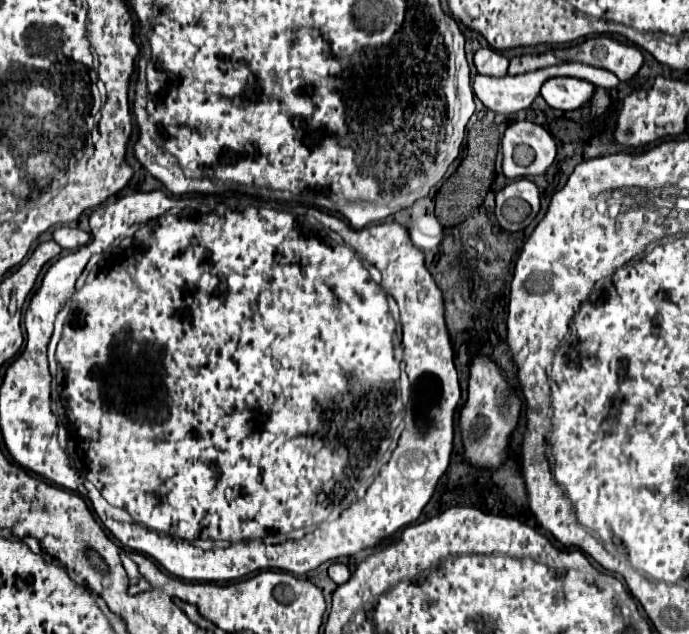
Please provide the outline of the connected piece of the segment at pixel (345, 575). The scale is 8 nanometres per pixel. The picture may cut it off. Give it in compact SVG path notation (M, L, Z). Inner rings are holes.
M334 562L334 564L330 564L330 568L328 568L328 576L330 576L336 584L344 584L344 582L350 580L350 570L348 570L346 564Z

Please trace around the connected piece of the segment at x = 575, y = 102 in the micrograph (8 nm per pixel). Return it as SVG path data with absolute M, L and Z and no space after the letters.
M550 78L542 84L542 98L548 106L556 110L576 110L590 100L594 94L594 84L578 78Z

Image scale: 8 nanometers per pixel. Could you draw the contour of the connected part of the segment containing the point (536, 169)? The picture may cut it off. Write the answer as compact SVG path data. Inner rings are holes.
M514 122L506 128L504 138L502 138L502 172L508 180L514 178L526 178L526 176L536 176L536 174L544 174L546 168L554 162L556 156L556 142L550 136L550 132L546 132L542 126L534 124L534 122ZM516 144L528 144L536 158L530 166L518 166L512 160L512 152Z

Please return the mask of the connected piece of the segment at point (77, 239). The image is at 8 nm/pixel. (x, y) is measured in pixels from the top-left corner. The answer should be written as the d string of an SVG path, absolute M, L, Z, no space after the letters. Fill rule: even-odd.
M62 226L54 230L54 240L64 248L64 250L76 250L80 246L84 246L88 242L88 232L80 230L80 228L70 228L70 226Z

